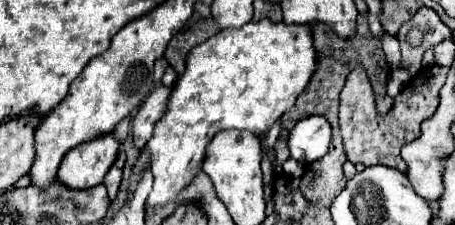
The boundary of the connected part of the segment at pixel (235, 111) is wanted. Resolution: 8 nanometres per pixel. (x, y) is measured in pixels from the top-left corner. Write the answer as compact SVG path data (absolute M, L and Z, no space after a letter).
M261 19L241 29L221 29L187 55L187 69L171 87L167 109L155 123L149 143L141 149L131 179L129 197L145 169L155 175L147 207L177 203L179 193L203 173L211 137L223 129L265 133L305 91L315 73L313 35L307 25L271 23Z

